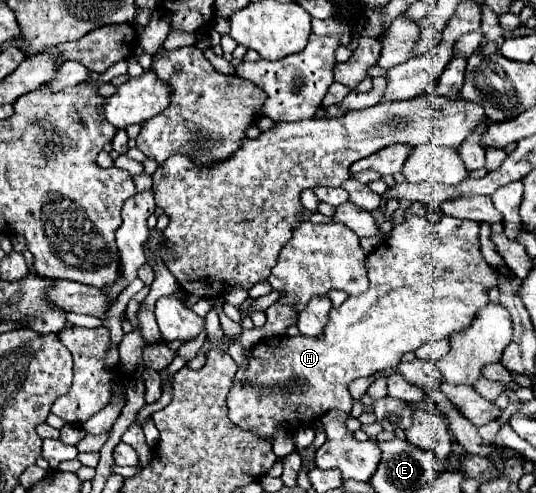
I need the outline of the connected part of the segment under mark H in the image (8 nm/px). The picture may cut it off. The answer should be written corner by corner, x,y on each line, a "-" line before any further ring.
406,212
406,222
396,226
392,230
392,238
386,240
386,246
380,246
376,248
372,254
368,254
366,258
366,272
368,272
368,280
370,280
370,286
364,294
358,294
358,296
348,296
338,308
332,308
330,310
330,316
328,316
328,322
326,322
326,328
322,330
322,336
320,338
308,338
308,336
272,336
264,342
258,342
254,344
250,350
244,352
246,356
246,368
240,368
234,376
234,384
228,392
228,418
232,420
232,424
236,424
238,428
242,430
250,430
254,432
256,436
260,438
270,438
274,440
278,428
282,430
288,430
288,432
296,432
308,424
314,424
320,416
324,416
326,412
338,408
346,414
350,414
352,410
352,398
350,398
350,392
348,392
348,384
352,380
356,380
358,376
372,376
376,372
384,372
384,370
390,370
390,368
396,368
400,364
400,358
402,354
406,352
414,352
418,350
422,344
430,342
430,340
442,340
442,338
448,338
452,334
452,330
462,330
462,328
468,328
470,322
474,320
476,312
480,308
486,306
488,302
488,294
486,290
490,286
496,286
496,274
494,274
494,268
490,264
486,264
486,260
482,258
480,254
480,242
478,242
478,226
474,222
466,222
466,220
458,220
458,218
450,218
450,216
442,216
440,222
432,224
428,222
426,218
420,218
420,216
412,216

